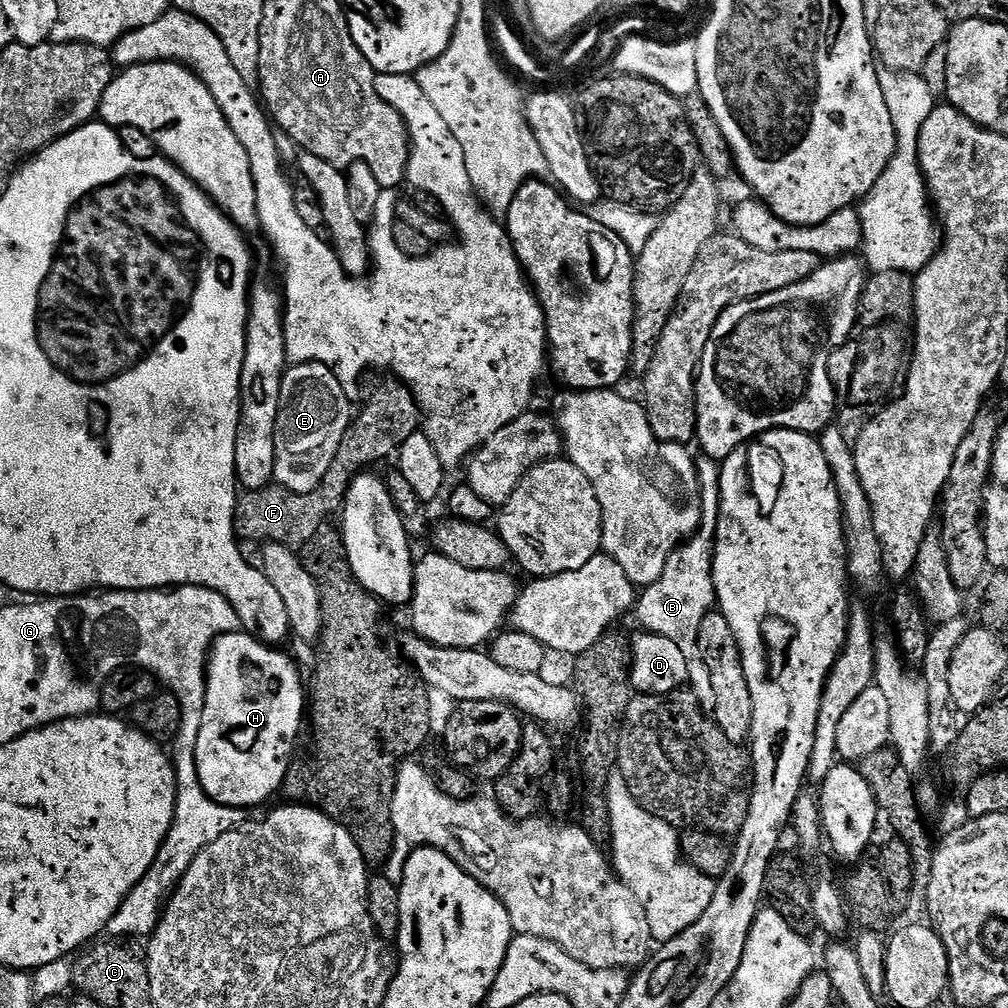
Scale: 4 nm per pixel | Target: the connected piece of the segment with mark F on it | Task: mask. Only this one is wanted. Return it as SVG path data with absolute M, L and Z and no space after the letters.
M388 378L372 392L368 405L355 413L348 428L347 439L360 440L360 444L346 442L338 450L326 478L310 494L298 494L288 488L269 486L253 488L239 497L236 506L236 531L245 541L260 540L273 544L302 546L320 531L320 527L329 519L331 512L339 513L348 498L348 487L371 464L384 460L395 453L410 438L410 434L421 431L422 413L409 385Z

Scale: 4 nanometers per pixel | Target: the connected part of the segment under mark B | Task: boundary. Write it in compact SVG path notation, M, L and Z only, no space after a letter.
M676 564L639 593L634 616L640 619L641 629L662 638L670 638L685 650L700 647L700 627L717 603L716 582L708 580L708 572L680 572Z

